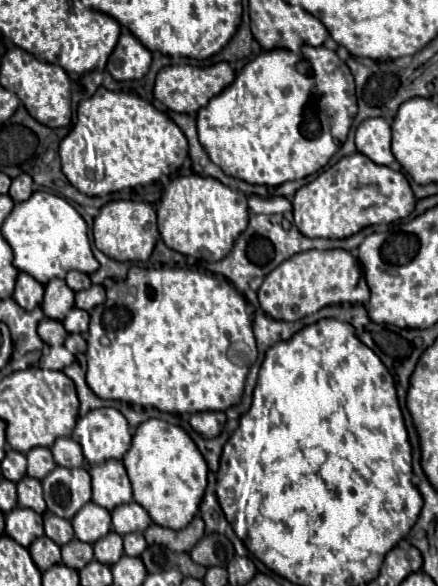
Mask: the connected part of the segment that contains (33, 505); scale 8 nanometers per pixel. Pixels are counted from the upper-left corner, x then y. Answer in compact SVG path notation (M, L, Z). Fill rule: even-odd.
M24 477L16 487L18 487L18 505L20 507L34 509L36 513L46 511L46 503L44 503L44 497L42 497L42 485L40 485L38 479Z

